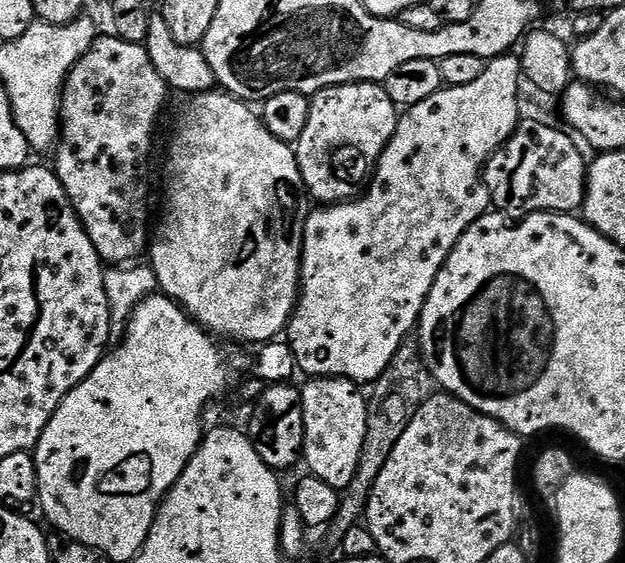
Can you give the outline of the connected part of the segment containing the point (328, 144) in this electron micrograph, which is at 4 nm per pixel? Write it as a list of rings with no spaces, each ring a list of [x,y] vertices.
[[[357,83],[355,85],[335,85],[311,94],[310,119],[306,119],[306,131],[294,142],[296,162],[304,180],[307,196],[316,203],[335,205],[341,201],[351,201],[360,196],[366,182],[371,178],[380,156],[390,143],[396,130],[398,106],[386,95],[383,84]]]

